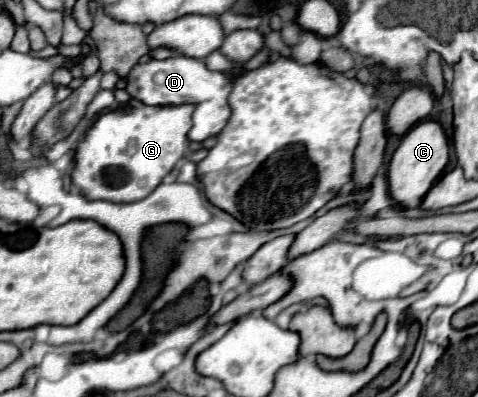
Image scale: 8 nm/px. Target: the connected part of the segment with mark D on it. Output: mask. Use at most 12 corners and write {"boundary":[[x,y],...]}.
{"boundary":[[202,59],[138,63],[130,97],[150,107],[192,103],[190,141],[230,119],[232,81]]}

